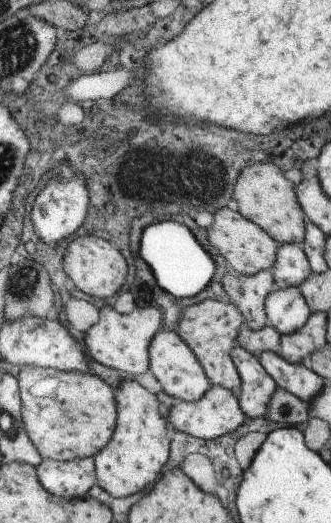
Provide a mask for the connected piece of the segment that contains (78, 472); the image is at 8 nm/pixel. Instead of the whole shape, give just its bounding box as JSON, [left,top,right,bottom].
[35,457,95,498]

